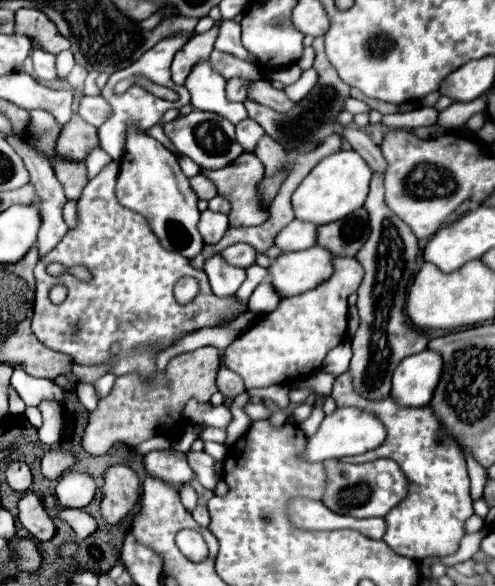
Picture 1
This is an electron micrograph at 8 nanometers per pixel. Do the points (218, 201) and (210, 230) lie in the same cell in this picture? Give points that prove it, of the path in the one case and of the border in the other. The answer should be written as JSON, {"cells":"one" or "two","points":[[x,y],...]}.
{"cells":"two","points":[[208,209],[213,210],[214,212],[220,212],[220,214],[226,214],[226,216],[228,216]]}

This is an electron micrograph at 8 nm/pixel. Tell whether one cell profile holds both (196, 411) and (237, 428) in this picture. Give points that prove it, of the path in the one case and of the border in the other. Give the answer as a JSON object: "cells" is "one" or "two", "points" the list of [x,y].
{"cells":"two","points":[[226,429],[232,421],[232,413],[230,412],[229,407]]}

